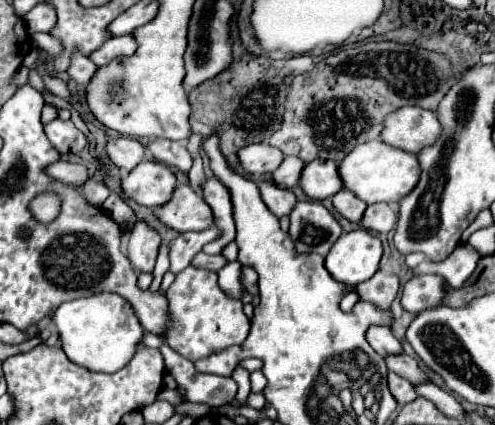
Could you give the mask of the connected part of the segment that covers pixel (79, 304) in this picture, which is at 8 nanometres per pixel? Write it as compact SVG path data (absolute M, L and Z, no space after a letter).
M94 294L64 302L56 308L52 320L68 360L92 372L112 374L124 368L124 364L130 362L136 344L144 336L144 328L140 326L134 310L118 294Z

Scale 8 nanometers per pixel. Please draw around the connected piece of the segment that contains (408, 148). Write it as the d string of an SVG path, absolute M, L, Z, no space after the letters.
M408 106L398 108L384 118L380 140L404 152L418 154L424 146L434 142L436 134L440 134L436 114L432 110Z

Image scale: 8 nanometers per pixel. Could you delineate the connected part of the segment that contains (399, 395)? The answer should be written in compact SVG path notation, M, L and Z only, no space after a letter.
M388 372L388 386L390 386L390 392L396 398L396 402L402 406L412 402L418 396L414 392L414 386L406 378L400 378L398 374L392 374L392 372Z

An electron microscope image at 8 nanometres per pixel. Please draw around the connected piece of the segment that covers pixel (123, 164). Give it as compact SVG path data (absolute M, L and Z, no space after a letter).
M128 136L110 138L106 142L106 152L110 162L118 166L124 174L144 160L144 146L136 138L128 138Z

